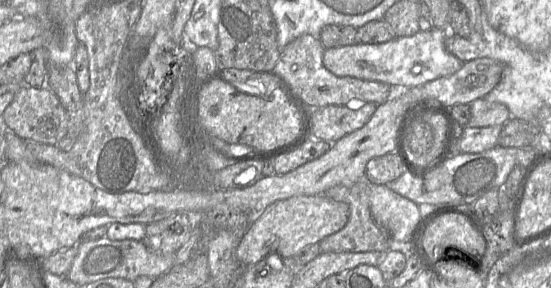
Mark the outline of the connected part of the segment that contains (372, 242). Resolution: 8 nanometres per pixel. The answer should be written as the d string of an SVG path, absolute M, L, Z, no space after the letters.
M358 180L354 184L342 184L328 189L324 195L346 203L349 206L349 219L339 231L326 236L318 244L320 252L386 252L391 247L388 234L378 226L370 213L371 183L368 180Z

